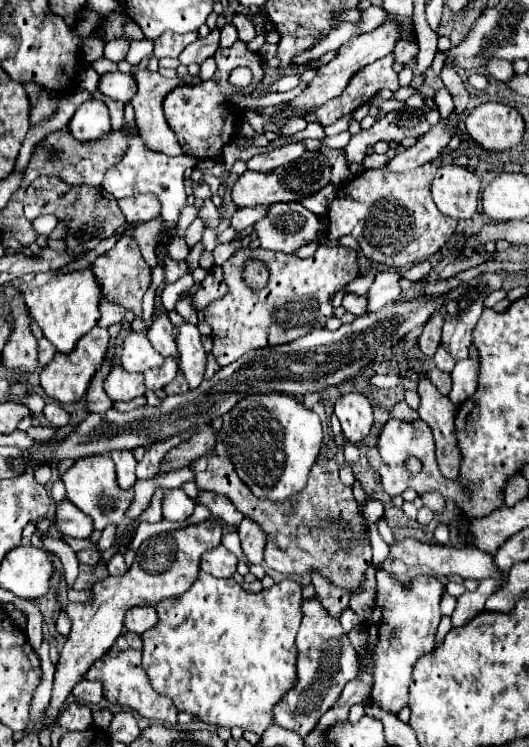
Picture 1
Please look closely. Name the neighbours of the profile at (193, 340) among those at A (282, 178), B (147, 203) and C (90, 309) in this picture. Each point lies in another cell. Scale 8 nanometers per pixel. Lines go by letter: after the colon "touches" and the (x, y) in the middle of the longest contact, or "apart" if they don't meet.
A: apart
B: apart
C: apart

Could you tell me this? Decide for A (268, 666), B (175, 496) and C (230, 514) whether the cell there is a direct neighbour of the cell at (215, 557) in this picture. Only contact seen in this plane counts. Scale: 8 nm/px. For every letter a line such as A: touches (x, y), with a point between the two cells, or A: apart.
A: touches (213, 575)
B: apart
C: apart

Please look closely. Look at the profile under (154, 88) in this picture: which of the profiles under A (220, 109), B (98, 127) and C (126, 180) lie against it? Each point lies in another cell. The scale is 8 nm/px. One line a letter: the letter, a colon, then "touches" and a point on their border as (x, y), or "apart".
A: touches (166, 118)
B: apart
C: touches (155, 151)

